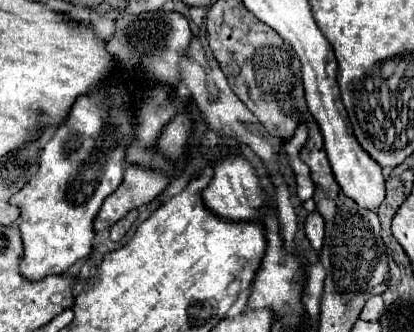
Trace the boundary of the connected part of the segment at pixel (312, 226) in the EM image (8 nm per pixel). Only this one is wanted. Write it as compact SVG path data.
M319 212L309 214L307 220L305 220L305 234L307 234L307 238L309 238L309 242L315 250L321 250L323 226L325 226L325 222L323 222L323 216Z

